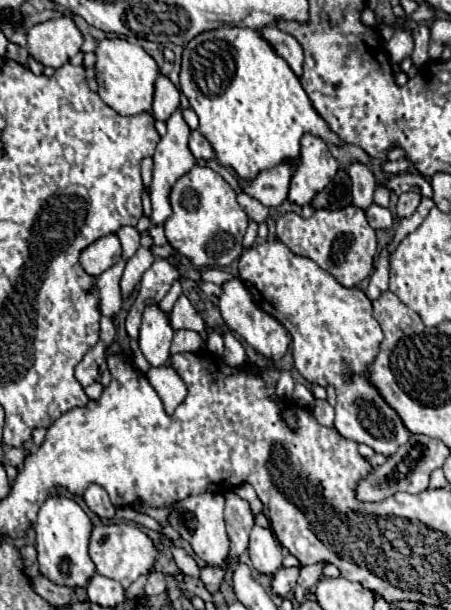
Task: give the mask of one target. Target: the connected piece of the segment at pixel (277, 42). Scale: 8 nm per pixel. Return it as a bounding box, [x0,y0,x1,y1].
[258,25,304,77]

